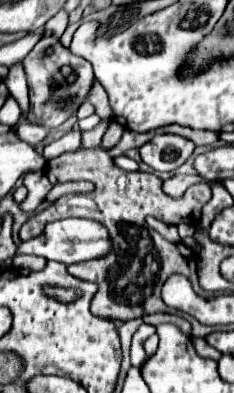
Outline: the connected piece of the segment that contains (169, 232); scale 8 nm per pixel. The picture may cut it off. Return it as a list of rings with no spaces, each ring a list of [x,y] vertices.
[[[147,217],[147,225],[153,227],[157,233],[161,233],[167,241],[179,241],[179,235],[177,235],[177,227],[175,225],[169,225],[169,223],[163,223],[155,217]]]

